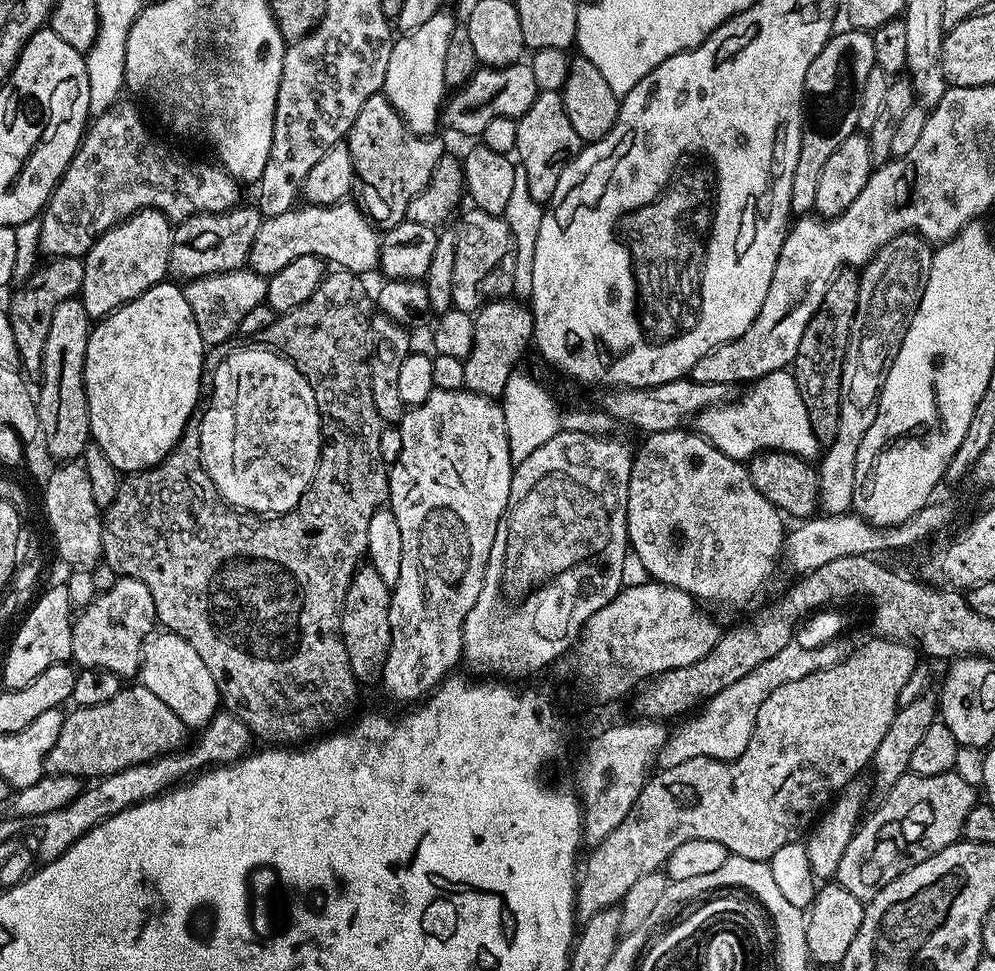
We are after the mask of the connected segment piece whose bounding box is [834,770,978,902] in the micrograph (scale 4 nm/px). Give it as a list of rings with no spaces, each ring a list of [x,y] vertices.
[[[954,770],[929,776],[908,772],[902,778],[898,778],[898,782],[894,782],[889,792],[883,793],[881,800],[884,801],[869,816],[867,813],[866,819],[850,838],[850,846],[846,846],[846,854],[842,854],[842,862],[838,862],[838,870],[834,877],[835,883],[850,890],[854,898],[865,902],[876,897],[890,882],[894,882],[894,878],[918,866],[918,862],[926,862],[926,858],[938,854],[938,850],[946,850],[946,846],[955,844],[963,837],[966,818],[978,803],[978,788],[977,785],[958,778]]]

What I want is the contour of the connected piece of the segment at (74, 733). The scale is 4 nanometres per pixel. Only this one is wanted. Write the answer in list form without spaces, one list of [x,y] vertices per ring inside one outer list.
[[[139,682],[133,684],[133,688],[121,687],[110,702],[85,708],[73,707],[72,712],[65,715],[58,742],[54,742],[50,754],[44,759],[47,775],[103,778],[185,747],[190,730],[182,718],[178,718],[158,694],[146,690]]]

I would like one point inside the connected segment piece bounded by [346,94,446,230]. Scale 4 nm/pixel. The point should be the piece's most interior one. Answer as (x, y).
(392, 164)

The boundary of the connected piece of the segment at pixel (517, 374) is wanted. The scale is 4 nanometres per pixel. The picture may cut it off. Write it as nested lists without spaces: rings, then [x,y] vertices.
[[[523,370],[513,372],[512,377],[506,382],[506,390],[499,406],[504,411],[508,425],[508,441],[510,442],[510,458],[513,465],[526,462],[538,446],[550,442],[559,432],[591,432],[592,416],[588,412],[568,412],[563,416],[560,408],[554,401],[548,400],[544,392],[540,392],[540,384],[532,376],[527,376]]]

